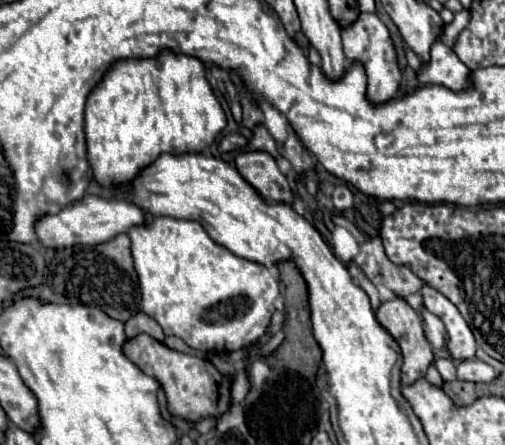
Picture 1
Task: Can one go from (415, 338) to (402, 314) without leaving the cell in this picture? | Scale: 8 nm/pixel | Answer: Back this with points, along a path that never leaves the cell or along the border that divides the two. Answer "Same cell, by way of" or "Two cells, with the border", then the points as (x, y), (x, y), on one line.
Same cell, by way of (407, 324)

